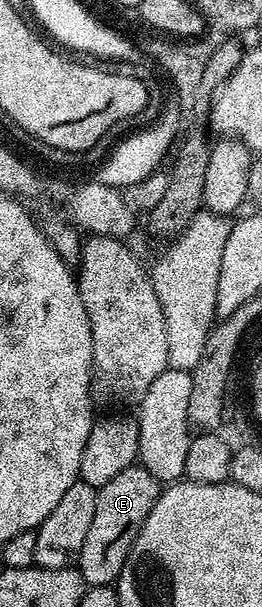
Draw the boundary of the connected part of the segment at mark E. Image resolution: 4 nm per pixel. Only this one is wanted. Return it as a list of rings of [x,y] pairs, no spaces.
[[[132,465],[117,473],[104,487],[97,491],[97,509],[93,512],[93,522],[85,536],[85,545],[77,560],[79,572],[92,587],[105,587],[114,584],[119,578],[121,569],[131,551],[133,541],[153,505],[159,499],[161,483],[152,473],[140,465]]]

